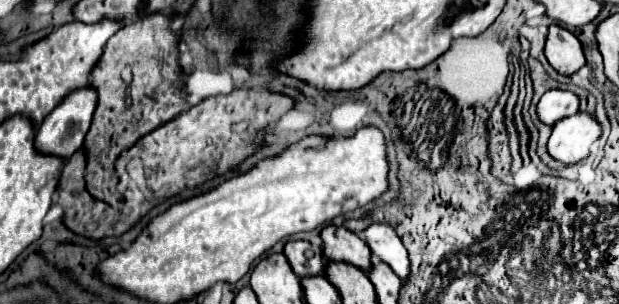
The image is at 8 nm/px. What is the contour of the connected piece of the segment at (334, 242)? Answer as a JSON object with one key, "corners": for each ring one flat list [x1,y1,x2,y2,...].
{"corners":[[326,226,322,230,324,254,328,260,352,264,364,272,368,272,372,264,372,252,364,240,360,240,354,232,344,226]]}

